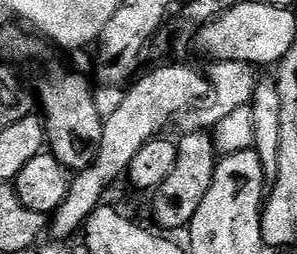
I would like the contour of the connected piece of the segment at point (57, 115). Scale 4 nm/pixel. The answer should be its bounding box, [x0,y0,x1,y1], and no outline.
[38,71,105,173]

